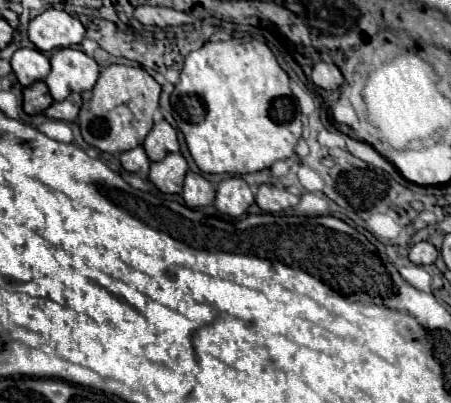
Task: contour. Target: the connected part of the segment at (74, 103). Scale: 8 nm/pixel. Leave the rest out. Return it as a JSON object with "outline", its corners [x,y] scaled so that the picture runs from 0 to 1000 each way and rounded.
{"outline":[[[157,233],[153,243],[144,243],[140,253],[118,253],[100,283],[109,293],[122,293],[122,298],[144,298],[144,303],[166,303],[171,298],[171,278],[180,268],[180,238],[175,233]]]}

